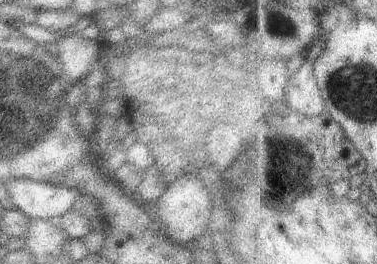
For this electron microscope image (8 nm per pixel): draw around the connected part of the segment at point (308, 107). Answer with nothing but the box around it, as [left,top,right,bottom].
[287,61,327,116]

